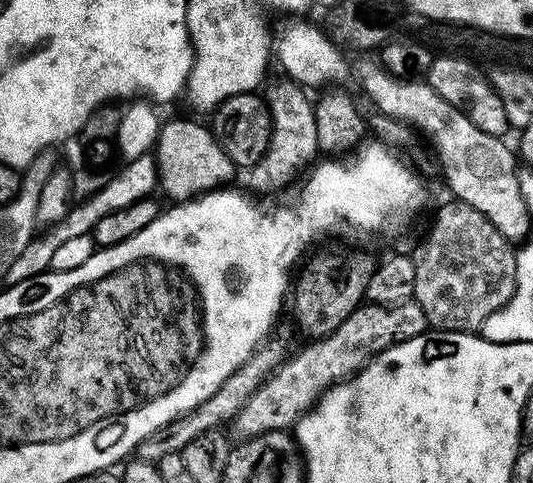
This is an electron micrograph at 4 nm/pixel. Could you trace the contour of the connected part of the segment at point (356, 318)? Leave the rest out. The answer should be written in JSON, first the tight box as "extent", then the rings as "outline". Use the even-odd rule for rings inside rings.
{"extent":[252,301,427,427],"outline":[[[416,301],[400,303],[398,306],[361,304],[330,335],[311,341],[299,354],[292,355],[287,362],[285,359],[279,365],[278,369],[266,379],[265,384],[254,393],[252,399],[252,406],[255,406],[254,414],[258,418],[266,418],[267,427],[293,427],[302,415],[307,414],[314,407],[315,402],[322,397],[325,390],[329,390],[331,386],[337,386],[339,382],[353,378],[381,350],[387,350],[390,346],[395,346],[397,342],[412,340],[416,336],[427,333],[427,330],[426,317],[420,304]]]}

